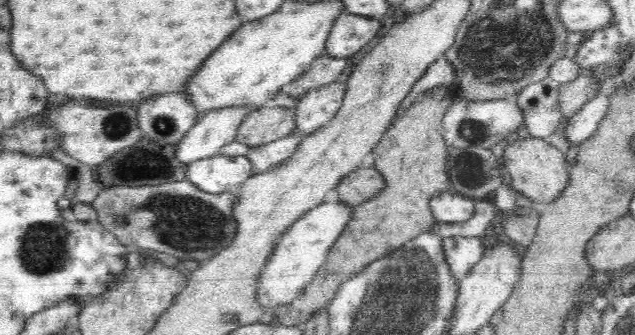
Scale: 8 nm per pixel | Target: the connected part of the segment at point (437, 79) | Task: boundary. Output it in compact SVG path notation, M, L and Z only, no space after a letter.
M445 58L437 60L430 68L427 68L422 78L419 78L417 82L410 88L409 96L401 102L399 110L397 110L394 120L401 118L405 115L405 112L412 107L413 102L417 99L417 96L423 95L426 91L435 88L435 86L449 86L454 87L457 78L453 74L453 66Z

